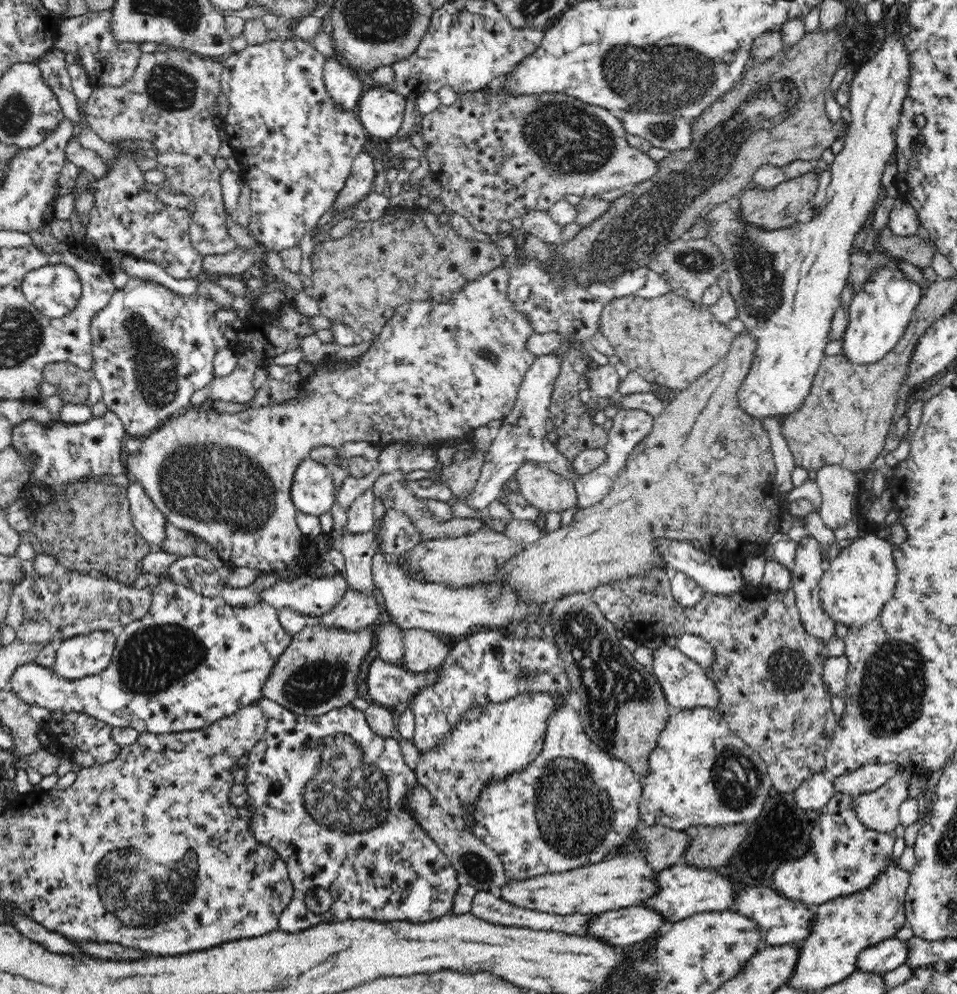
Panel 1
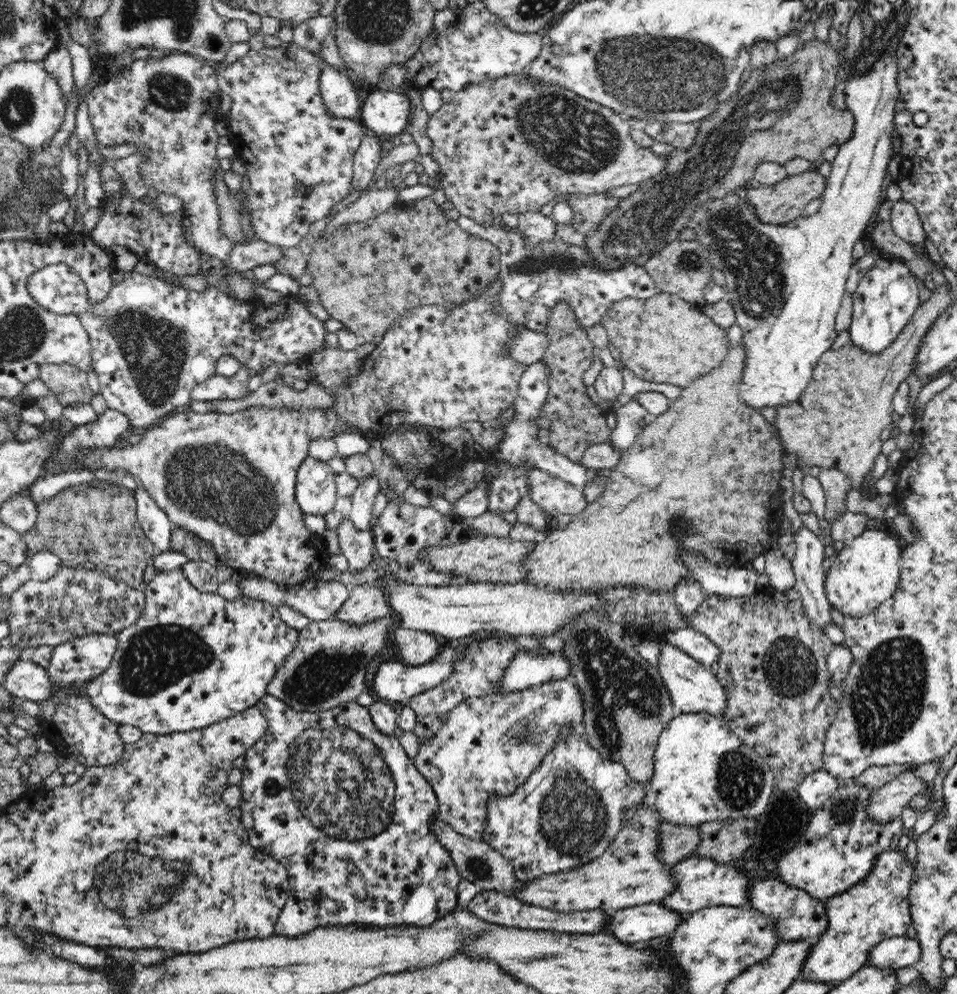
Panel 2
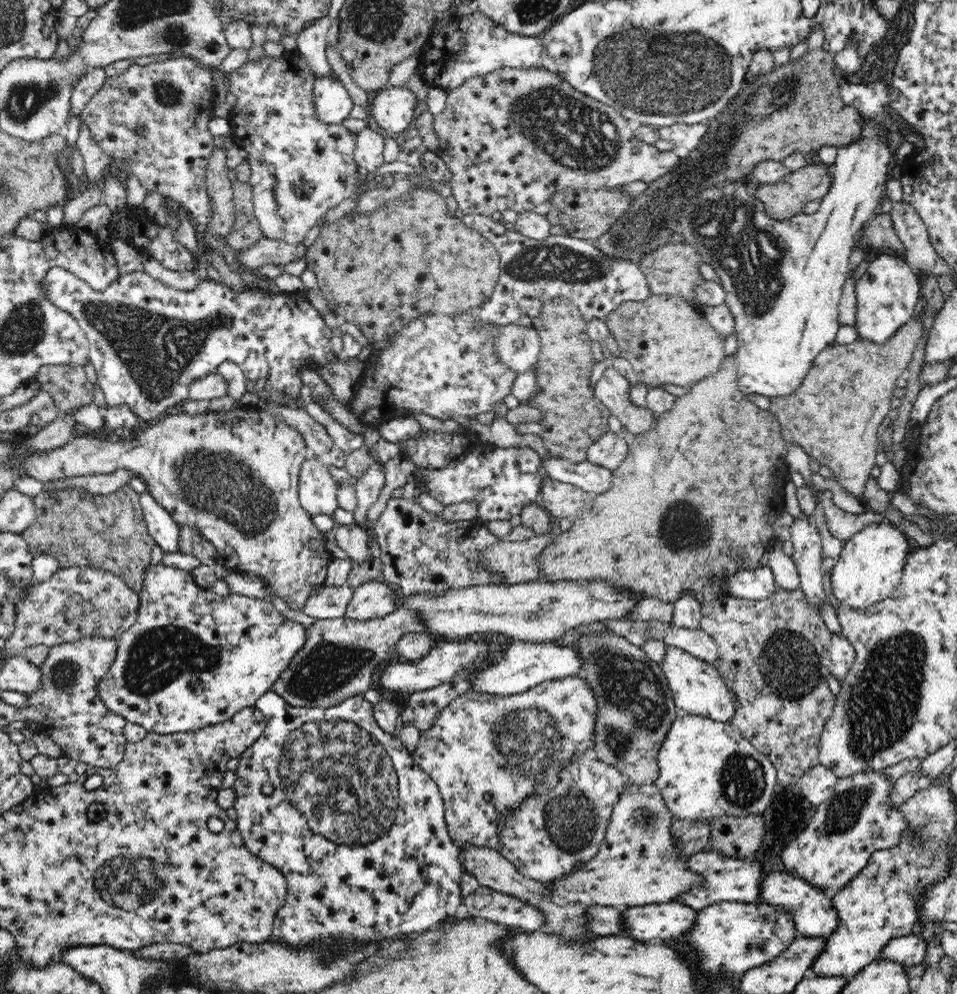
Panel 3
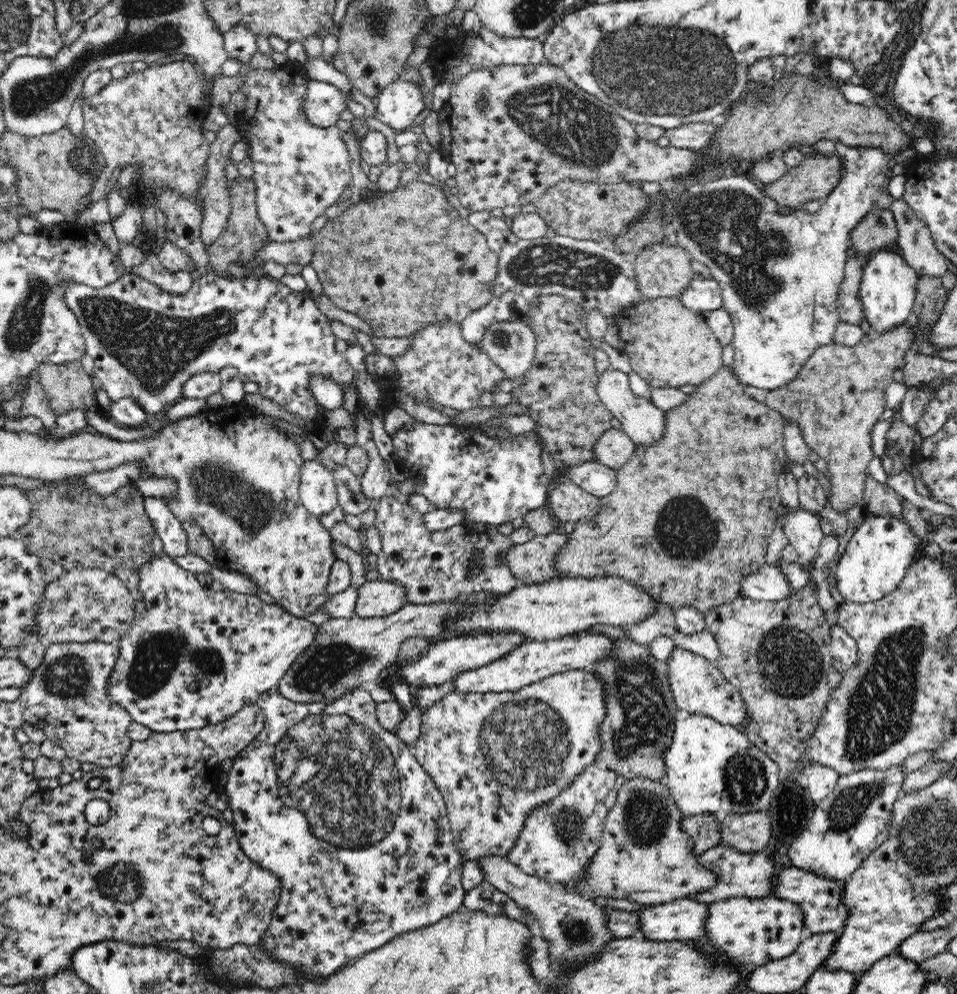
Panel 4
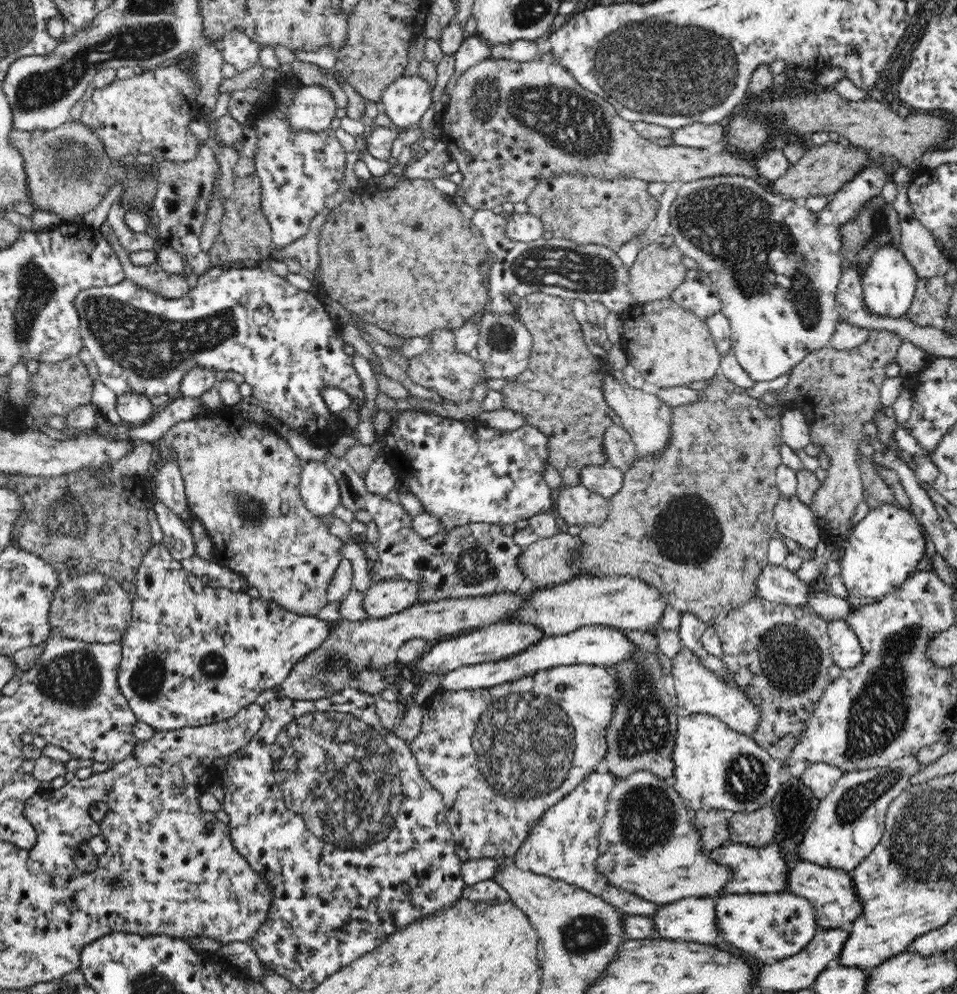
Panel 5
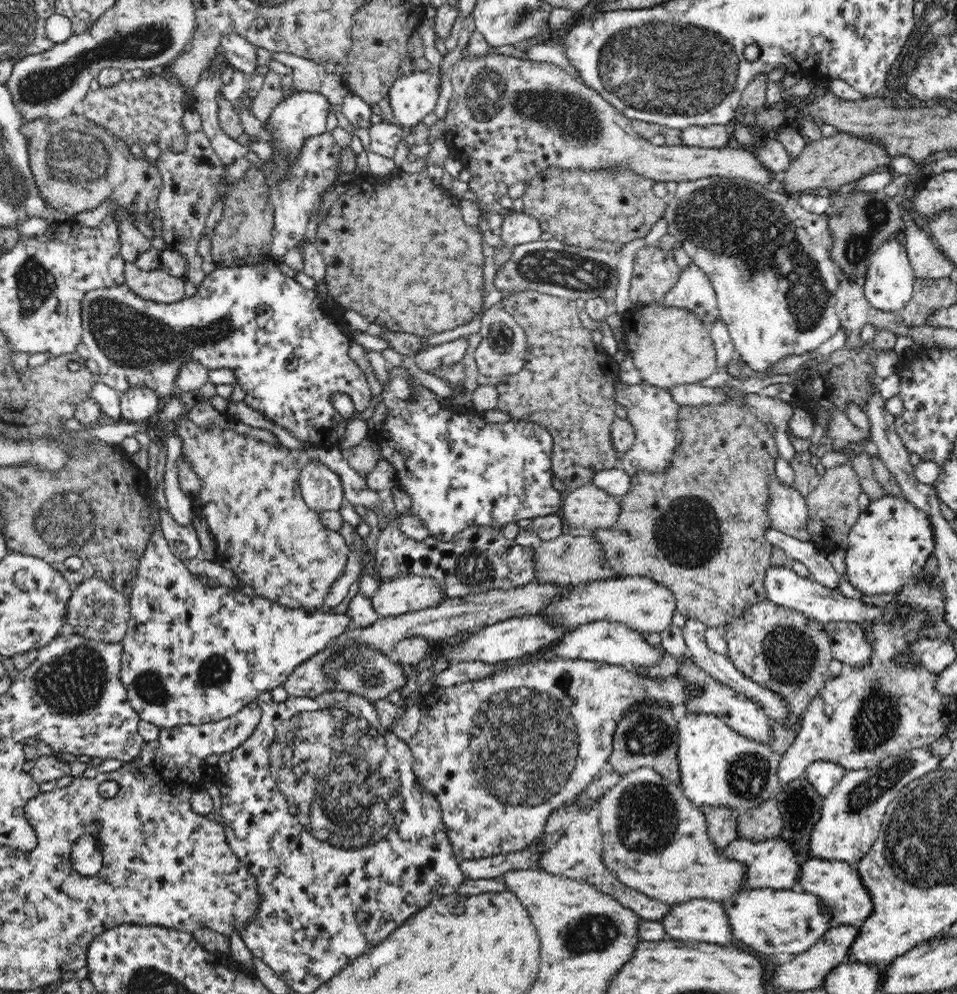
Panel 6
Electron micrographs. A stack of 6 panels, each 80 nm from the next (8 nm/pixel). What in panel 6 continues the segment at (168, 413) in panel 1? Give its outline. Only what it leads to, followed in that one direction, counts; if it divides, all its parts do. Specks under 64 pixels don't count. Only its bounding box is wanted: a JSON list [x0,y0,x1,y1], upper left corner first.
[80,258,372,448]

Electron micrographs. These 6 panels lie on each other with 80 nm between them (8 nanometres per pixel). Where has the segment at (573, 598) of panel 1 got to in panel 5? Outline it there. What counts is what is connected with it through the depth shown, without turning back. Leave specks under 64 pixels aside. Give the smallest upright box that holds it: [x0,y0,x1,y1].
[604,646,677,780]

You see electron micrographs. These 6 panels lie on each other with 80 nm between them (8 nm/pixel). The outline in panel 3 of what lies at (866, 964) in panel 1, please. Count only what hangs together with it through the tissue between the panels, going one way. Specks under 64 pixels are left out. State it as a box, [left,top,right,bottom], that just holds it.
[878,934,926,967]

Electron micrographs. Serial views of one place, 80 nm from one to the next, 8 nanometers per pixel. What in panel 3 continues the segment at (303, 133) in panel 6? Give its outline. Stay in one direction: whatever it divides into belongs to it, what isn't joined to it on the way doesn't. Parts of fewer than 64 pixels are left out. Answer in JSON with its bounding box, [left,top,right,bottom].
[314,76,355,124]

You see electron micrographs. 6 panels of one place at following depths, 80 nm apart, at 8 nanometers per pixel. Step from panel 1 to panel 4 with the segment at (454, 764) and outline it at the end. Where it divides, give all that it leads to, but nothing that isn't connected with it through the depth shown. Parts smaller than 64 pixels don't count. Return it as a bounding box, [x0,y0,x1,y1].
[409,669,604,861]

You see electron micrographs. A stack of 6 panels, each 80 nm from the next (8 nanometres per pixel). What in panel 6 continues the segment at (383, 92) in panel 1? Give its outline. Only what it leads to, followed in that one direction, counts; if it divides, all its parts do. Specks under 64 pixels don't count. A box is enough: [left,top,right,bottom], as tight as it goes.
[387,70,438,130]

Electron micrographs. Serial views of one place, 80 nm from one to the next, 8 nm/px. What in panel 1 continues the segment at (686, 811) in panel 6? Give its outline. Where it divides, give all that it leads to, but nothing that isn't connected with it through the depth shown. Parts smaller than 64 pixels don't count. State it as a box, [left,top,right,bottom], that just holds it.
[500,845,657,916]

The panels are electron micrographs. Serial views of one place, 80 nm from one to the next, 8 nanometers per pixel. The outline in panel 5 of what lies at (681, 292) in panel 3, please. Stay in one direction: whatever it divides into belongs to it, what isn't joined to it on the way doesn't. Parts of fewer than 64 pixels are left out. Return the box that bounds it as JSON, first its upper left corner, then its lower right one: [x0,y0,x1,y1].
[629,245,687,304]

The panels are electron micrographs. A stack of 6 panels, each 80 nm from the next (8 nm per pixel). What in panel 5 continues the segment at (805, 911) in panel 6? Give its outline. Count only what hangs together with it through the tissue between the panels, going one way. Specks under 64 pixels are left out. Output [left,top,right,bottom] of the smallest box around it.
[716,892,821,960]

